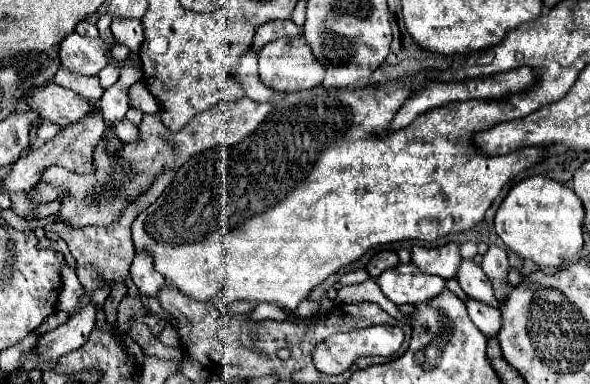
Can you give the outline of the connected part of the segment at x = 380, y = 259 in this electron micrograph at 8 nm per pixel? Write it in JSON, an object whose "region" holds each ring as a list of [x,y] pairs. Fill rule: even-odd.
{"region":[[[382,250],[378,252],[368,264],[366,264],[366,272],[372,276],[372,278],[378,278],[384,270],[396,266],[400,260],[398,260],[398,254],[392,252],[392,250]]]}

